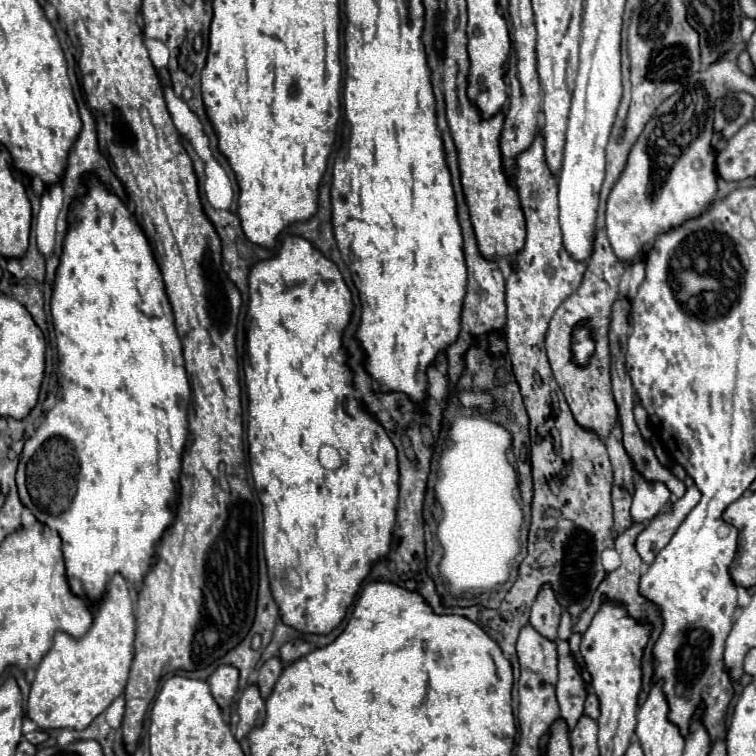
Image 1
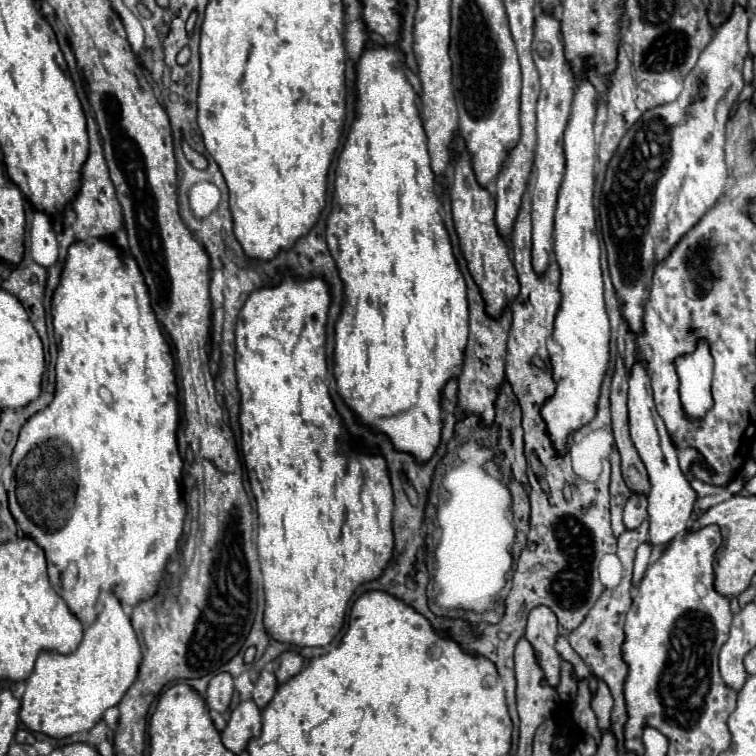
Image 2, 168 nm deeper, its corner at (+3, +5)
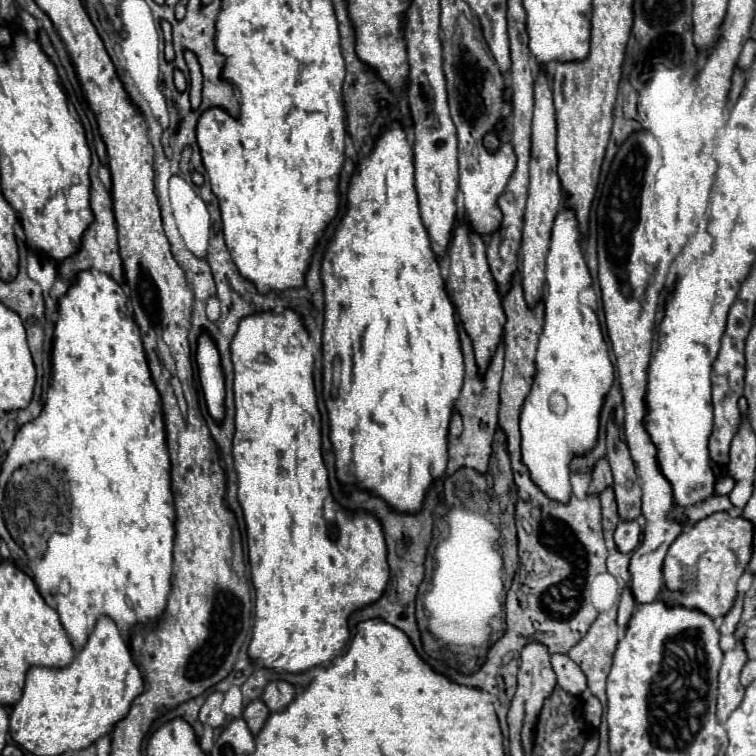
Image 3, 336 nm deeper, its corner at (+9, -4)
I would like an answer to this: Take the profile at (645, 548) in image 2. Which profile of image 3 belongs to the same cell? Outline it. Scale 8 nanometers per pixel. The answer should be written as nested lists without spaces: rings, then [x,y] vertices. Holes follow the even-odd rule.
[[[624,589],[622,597],[620,597],[620,605],[618,605],[618,627],[624,629],[628,625],[632,613],[634,613],[634,607],[636,607],[636,603],[634,603],[630,589]]]

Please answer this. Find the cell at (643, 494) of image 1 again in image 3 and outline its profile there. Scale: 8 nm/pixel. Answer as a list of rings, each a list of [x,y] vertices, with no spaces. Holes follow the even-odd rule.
[[[620,521],[614,533],[614,541],[620,553],[632,553],[640,543],[640,527],[636,521]]]

